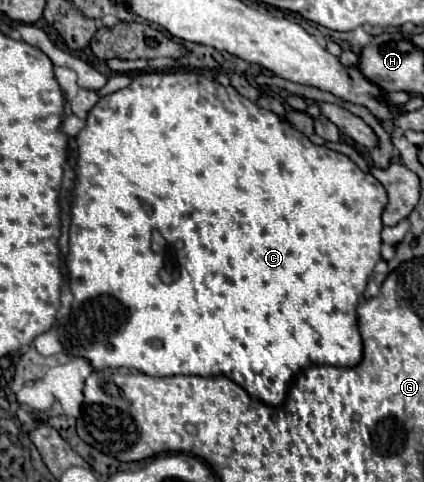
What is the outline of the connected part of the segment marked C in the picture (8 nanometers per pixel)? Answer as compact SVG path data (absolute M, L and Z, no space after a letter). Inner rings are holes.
M147 71L137 75L129 87L119 89L107 97L103 97L89 113L87 117L87 125L85 129L77 135L77 145L79 145L79 159L77 159L77 181L75 181L75 203L71 209L71 229L69 229L69 257L67 257L67 267L71 273L71 291L73 291L73 303L71 303L71 317L69 323L59 327L59 337L61 343L65 345L65 349L71 355L77 357L85 357L89 359L89 363L99 371L105 367L127 367L127 369L137 369L141 373L147 375L157 375L157 377L169 377L169 375L199 375L199 377L211 377L211 375L225 375L231 381L235 381L237 385L241 385L251 397L267 403L267 405L281 405L287 397L291 381L295 377L295 373L303 367L309 365L335 365L335 367L355 367L361 361L361 353L363 353L363 345L361 345L361 335L359 335L359 327L357 327L357 303L367 287L367 281L373 273L375 263L381 259L381 213L385 209L385 189L381 187L381 183L377 183L377 179L371 173L363 173L357 165L353 165L353 161L349 157L345 157L343 153L331 151L329 147L321 147L311 143L303 133L299 133L297 129L293 129L279 115L275 115L273 111L261 109L259 105L255 105L253 101L245 99L243 95L239 95L233 87L223 87L219 81L211 79L211 77L193 77L193 75L201 75L201 73L187 73L187 71L175 71L175 73L155 73L155 71ZM159 231L159 235L167 241L167 245L173 245L175 241L183 241L183 253L179 253L177 263L179 263L179 279L175 283L157 283L157 271L163 269L165 265L165 251L153 251L151 239L153 233Z

